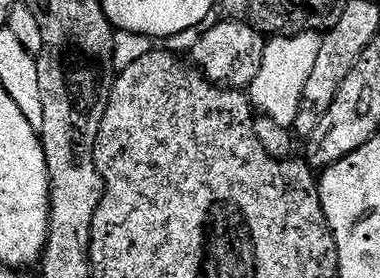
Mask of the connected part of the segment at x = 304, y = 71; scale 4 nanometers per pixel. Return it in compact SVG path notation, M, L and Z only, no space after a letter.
M301 31L298 35L271 38L264 49L260 73L256 73L256 81L252 81L248 88L253 110L272 117L272 121L280 125L293 128L304 108L308 77L318 60L321 44L322 35L317 31Z

